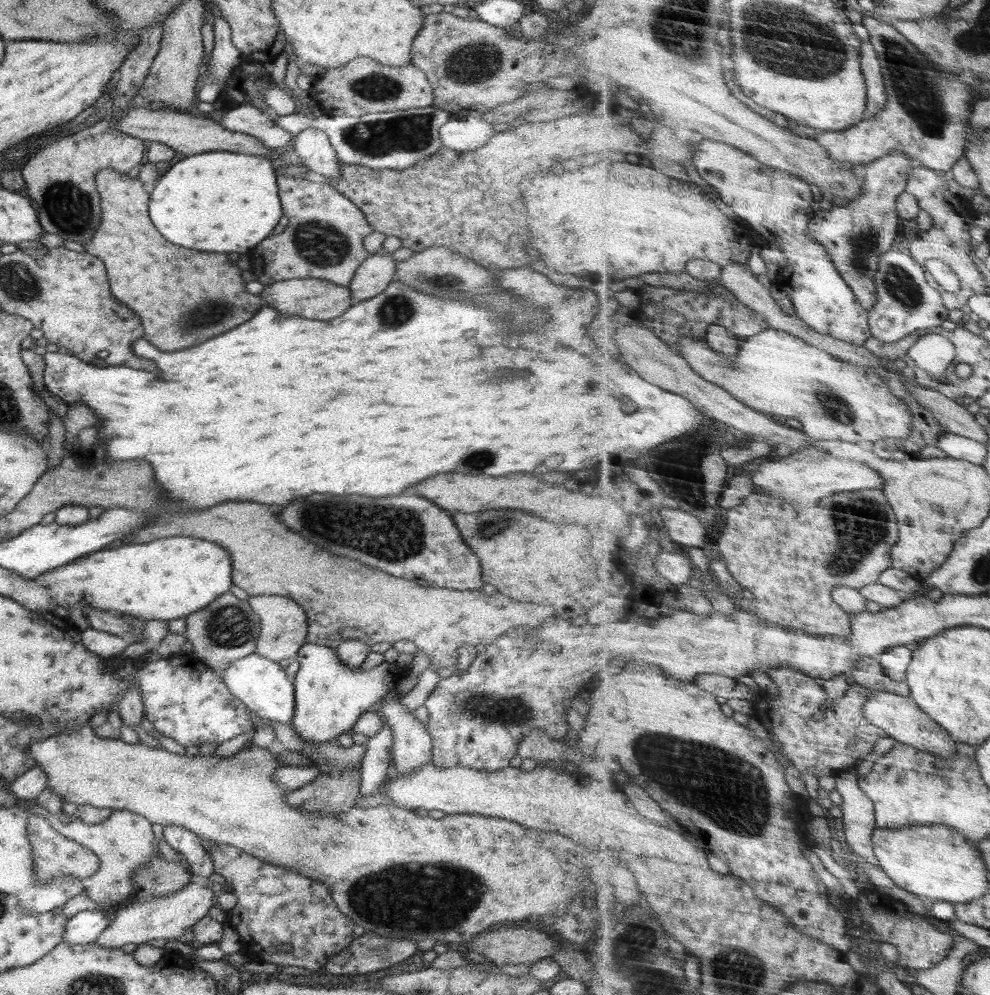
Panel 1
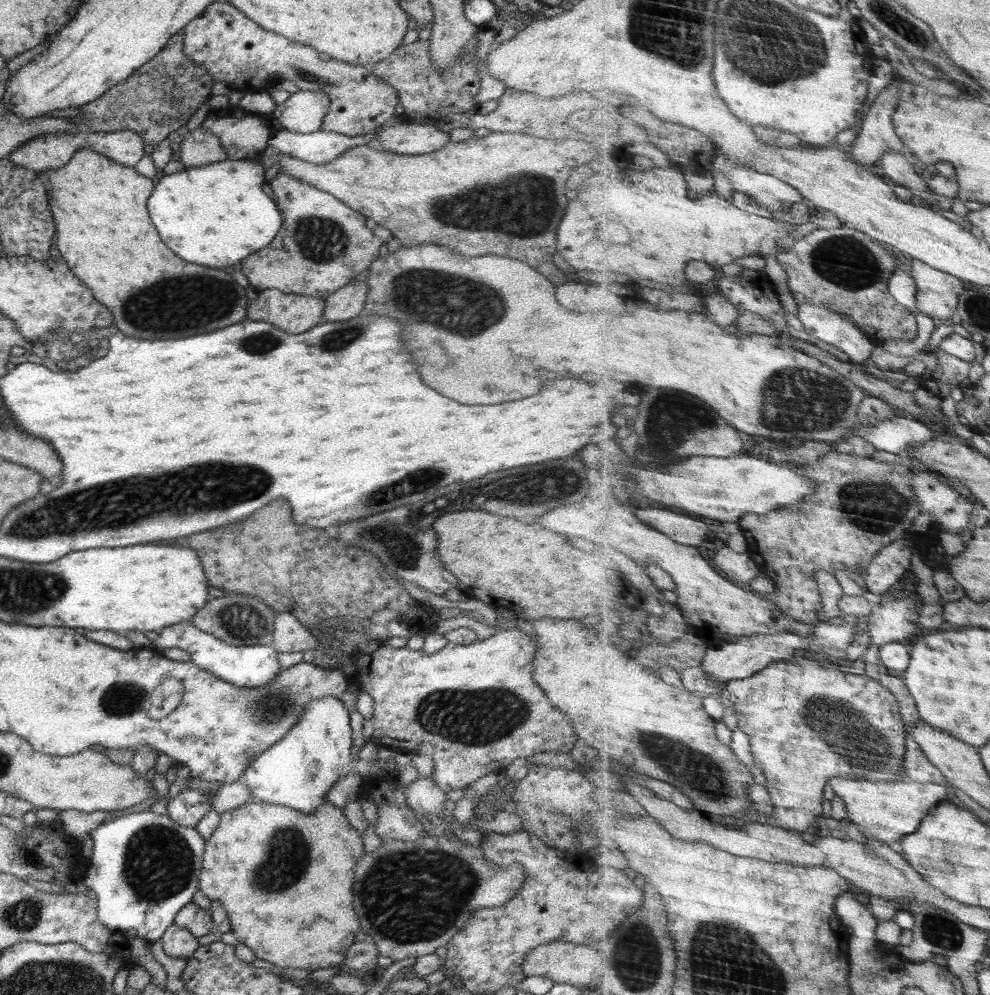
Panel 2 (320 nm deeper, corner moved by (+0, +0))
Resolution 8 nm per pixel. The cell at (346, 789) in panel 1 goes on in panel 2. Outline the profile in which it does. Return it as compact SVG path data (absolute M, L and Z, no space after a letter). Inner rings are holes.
M326 798L321 806L308 814L287 806L252 800L238 808L227 810L220 816L220 824L212 832L210 839L205 842L203 867L199 876L199 890L211 901L219 900L222 903L231 924L231 931L236 934L239 942L251 948L257 958L271 962L275 966L282 966L282 968L304 968L304 970L311 972L318 970L318 968L330 968L342 963L350 945L356 940L357 933L361 931L361 924L358 924L358 918L352 910L352 884L355 879L354 867L362 861L362 857L366 854L363 837L348 822L343 811L336 808Z

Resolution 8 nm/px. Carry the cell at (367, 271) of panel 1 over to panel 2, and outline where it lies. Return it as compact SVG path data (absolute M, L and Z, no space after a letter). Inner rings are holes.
M353 279L347 286L339 288L325 300L323 320L340 322L360 315L363 313L366 298L368 297L365 281Z

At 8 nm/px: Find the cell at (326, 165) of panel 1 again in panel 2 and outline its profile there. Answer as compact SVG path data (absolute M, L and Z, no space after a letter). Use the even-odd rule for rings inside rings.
M301 90L292 93L271 112L282 128L299 133L313 133L321 128L329 109L330 97L324 91Z

